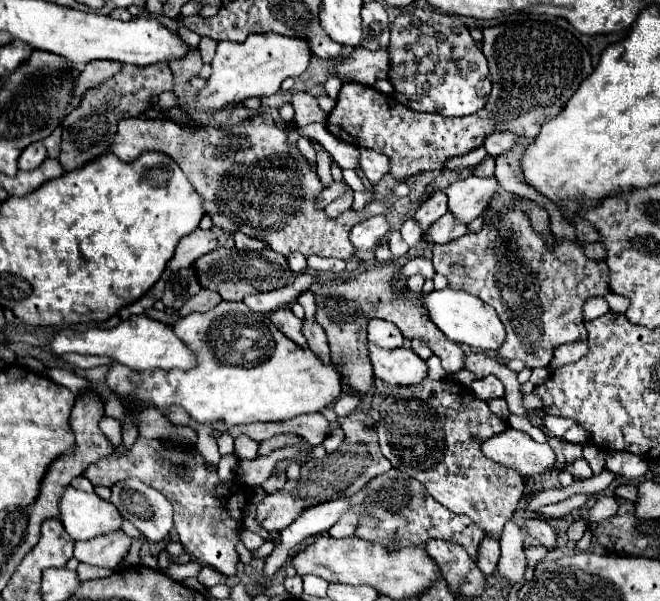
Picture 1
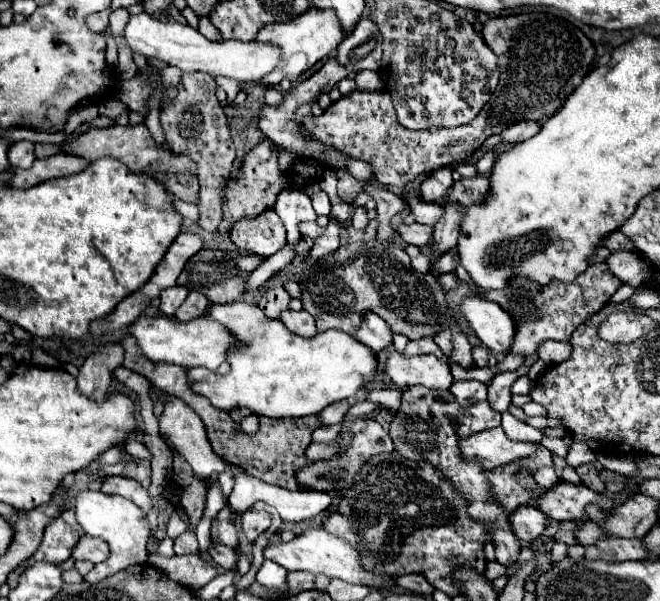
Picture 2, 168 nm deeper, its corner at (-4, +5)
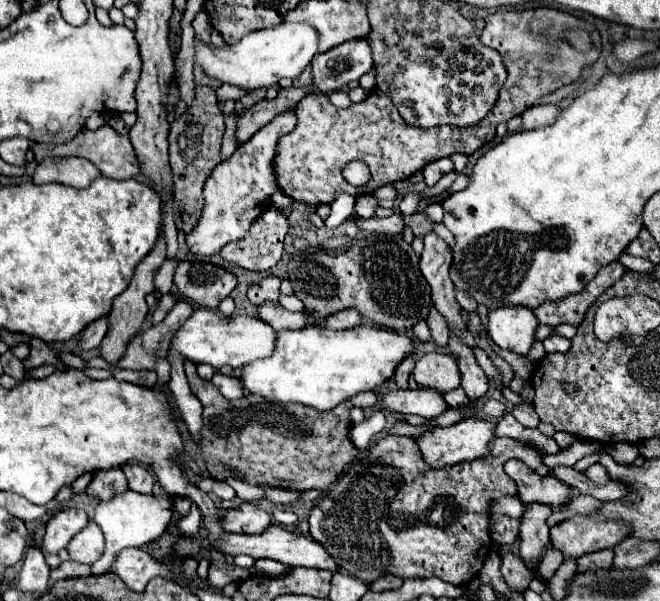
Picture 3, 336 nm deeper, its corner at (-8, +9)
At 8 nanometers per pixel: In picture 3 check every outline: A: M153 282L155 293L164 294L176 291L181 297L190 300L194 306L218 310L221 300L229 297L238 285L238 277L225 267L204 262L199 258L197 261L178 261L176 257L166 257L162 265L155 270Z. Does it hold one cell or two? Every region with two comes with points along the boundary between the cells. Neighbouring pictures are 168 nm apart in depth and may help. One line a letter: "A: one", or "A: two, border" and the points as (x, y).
A: two, border (179, 261), (173, 275), (173, 288), (175, 290)

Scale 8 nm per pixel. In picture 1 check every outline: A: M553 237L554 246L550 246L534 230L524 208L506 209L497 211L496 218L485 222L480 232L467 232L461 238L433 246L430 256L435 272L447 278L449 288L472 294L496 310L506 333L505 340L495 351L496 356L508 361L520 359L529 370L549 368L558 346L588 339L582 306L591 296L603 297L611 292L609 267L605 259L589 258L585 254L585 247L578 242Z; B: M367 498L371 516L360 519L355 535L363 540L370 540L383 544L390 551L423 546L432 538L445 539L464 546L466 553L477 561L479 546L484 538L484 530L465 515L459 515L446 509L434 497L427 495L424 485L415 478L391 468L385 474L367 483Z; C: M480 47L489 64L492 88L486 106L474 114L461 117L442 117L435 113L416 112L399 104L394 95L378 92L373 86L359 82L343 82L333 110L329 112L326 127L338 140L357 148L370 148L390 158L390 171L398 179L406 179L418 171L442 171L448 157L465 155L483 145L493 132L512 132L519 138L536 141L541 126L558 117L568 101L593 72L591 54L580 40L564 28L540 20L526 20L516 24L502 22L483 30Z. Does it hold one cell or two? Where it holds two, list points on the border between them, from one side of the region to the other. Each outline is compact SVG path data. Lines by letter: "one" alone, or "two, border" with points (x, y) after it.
A: one
B: one
C: one

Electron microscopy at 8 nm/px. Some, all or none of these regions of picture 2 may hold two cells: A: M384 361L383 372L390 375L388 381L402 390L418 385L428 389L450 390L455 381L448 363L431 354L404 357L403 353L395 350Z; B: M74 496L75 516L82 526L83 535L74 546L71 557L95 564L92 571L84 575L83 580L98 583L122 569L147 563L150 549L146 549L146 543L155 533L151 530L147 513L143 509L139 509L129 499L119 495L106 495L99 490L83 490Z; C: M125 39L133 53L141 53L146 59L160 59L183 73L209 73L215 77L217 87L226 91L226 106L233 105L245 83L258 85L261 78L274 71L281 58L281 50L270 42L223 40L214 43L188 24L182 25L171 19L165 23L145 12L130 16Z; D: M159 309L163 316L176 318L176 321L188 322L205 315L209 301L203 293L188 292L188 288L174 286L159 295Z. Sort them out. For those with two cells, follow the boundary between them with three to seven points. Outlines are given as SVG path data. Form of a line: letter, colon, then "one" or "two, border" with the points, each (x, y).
A: one
B: two, border (83, 534), (87, 533), (97, 536), (108, 546), (108, 556), (102, 562), (95, 564)
C: two, border (215, 77), (221, 74), (237, 80), (243, 85)
D: two, border (189, 292), (177, 307), (173, 314), (174, 317)

